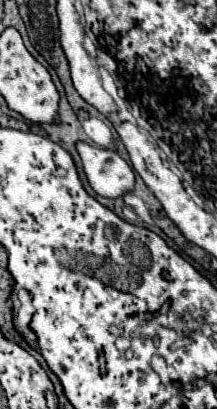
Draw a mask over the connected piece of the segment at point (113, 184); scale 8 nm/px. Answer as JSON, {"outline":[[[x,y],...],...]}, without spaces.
{"outline":[[[77,143],[77,151],[83,161],[85,177],[97,195],[115,199],[133,189],[135,173],[115,151],[91,147],[87,143]]]}

